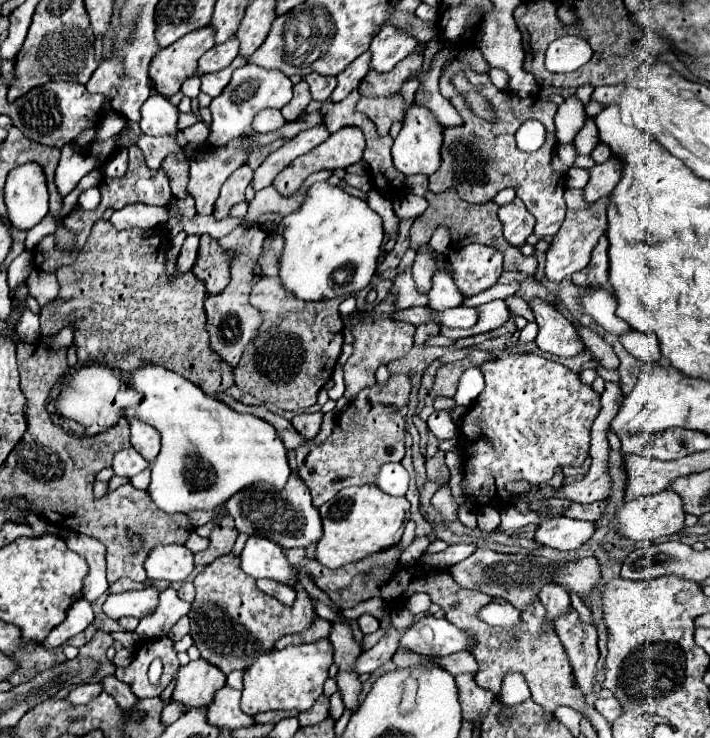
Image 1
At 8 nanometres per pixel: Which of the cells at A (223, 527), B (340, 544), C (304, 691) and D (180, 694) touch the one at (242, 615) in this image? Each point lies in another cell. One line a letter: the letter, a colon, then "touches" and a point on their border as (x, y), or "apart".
A: touches (218, 557)
B: apart
C: touches (258, 657)
D: touches (213, 665)

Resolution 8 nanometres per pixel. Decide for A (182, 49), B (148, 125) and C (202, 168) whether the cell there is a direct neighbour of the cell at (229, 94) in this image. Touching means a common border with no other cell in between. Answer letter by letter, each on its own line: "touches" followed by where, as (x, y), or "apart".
A: apart
B: apart
C: touches (227, 143)

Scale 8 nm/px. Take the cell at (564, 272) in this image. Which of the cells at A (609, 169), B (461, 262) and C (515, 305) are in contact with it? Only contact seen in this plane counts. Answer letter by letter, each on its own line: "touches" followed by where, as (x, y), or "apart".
A: touches (594, 202)
B: apart
C: apart

